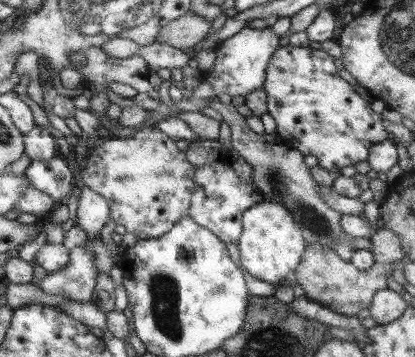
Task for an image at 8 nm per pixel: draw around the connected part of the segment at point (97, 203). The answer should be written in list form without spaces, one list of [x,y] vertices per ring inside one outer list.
[[[81,188],[76,208],[76,225],[85,232],[86,238],[94,240],[110,218],[111,211],[105,199],[89,188]]]

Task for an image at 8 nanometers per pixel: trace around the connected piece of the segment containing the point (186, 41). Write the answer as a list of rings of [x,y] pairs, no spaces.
[[[188,12],[162,26],[155,35],[155,42],[168,44],[185,52],[206,36],[210,24],[211,21],[207,22],[200,16]]]

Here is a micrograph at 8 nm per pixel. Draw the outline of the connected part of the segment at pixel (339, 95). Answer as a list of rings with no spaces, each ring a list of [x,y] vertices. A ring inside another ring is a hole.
[[[281,46],[272,54],[267,65],[262,89],[266,94],[266,112],[275,120],[280,142],[286,148],[301,152],[303,157],[314,156],[319,167],[325,170],[340,170],[366,161],[369,158],[369,149],[387,140],[387,132],[381,128],[381,118],[377,118],[377,114],[369,108],[367,100],[361,100],[351,90],[343,77],[337,76],[332,55],[321,49]]]

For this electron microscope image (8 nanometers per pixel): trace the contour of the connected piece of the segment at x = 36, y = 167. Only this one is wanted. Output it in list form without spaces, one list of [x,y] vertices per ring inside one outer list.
[[[60,157],[50,160],[31,160],[24,170],[25,179],[31,183],[35,190],[41,190],[55,202],[68,196],[73,176],[64,159]]]

